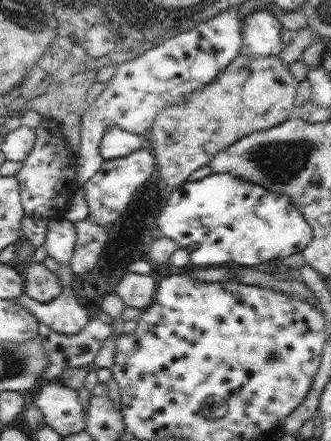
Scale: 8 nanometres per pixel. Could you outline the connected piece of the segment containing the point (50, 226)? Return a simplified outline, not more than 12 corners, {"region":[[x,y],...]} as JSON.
{"region":[[66,216],[48,220],[47,255],[69,265],[77,231]]}

